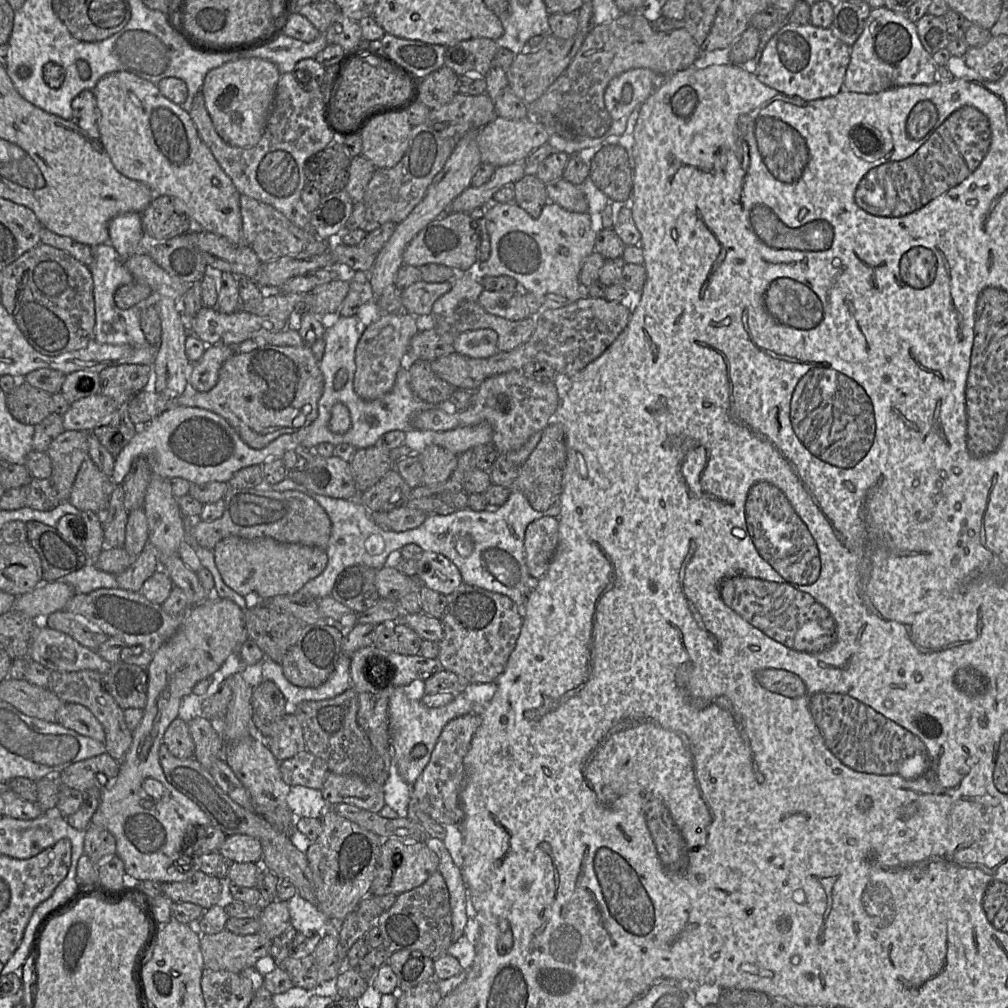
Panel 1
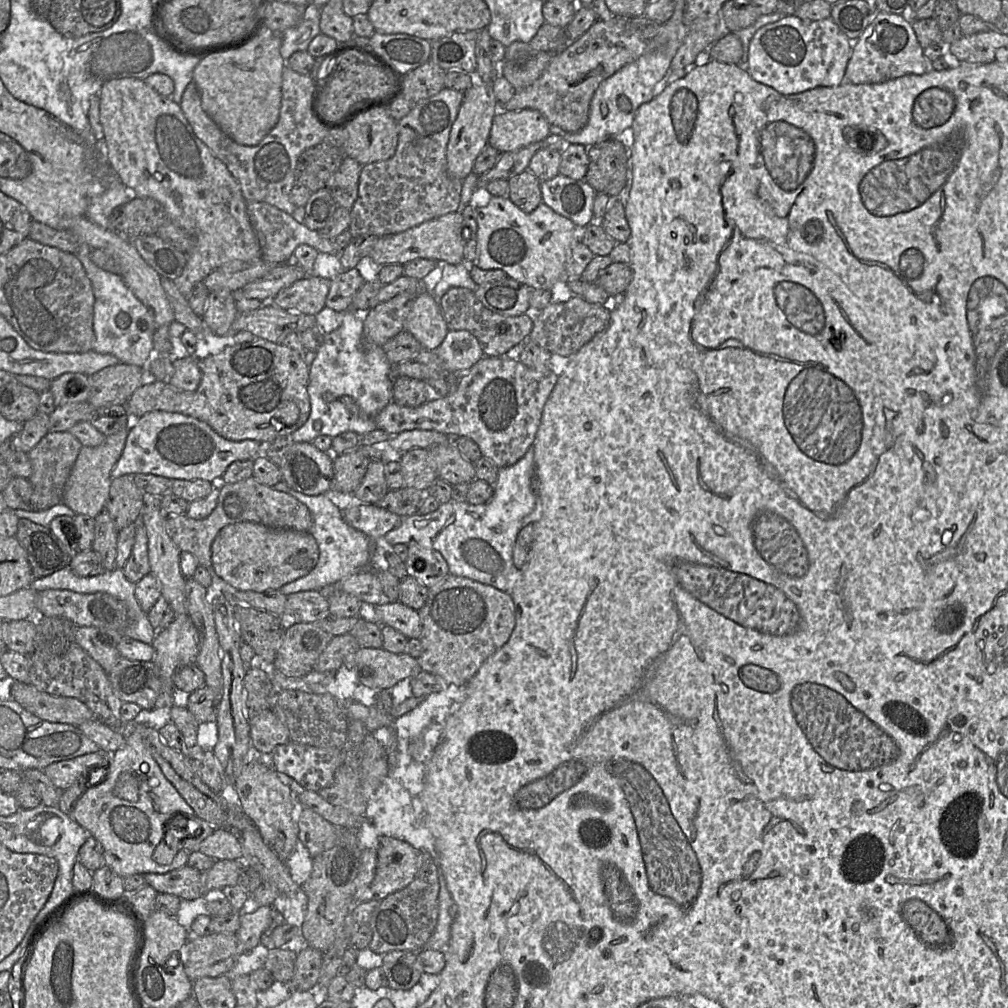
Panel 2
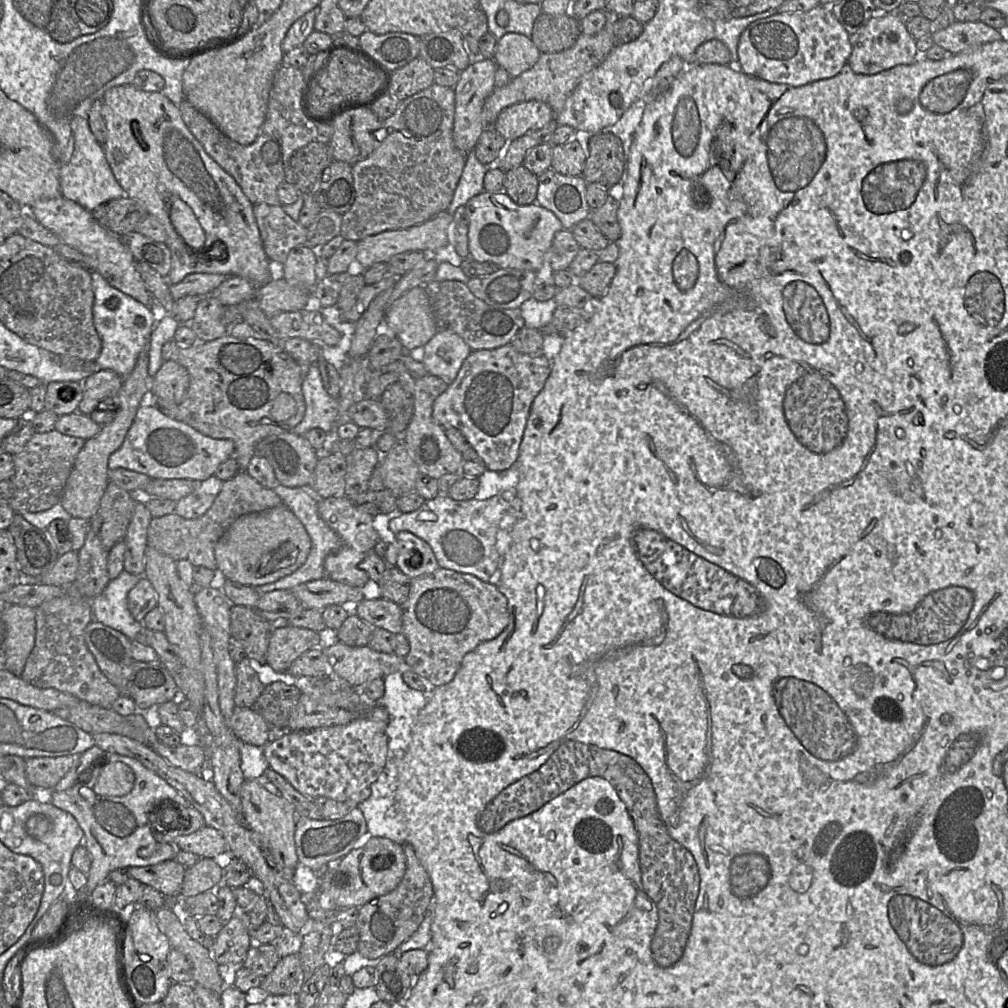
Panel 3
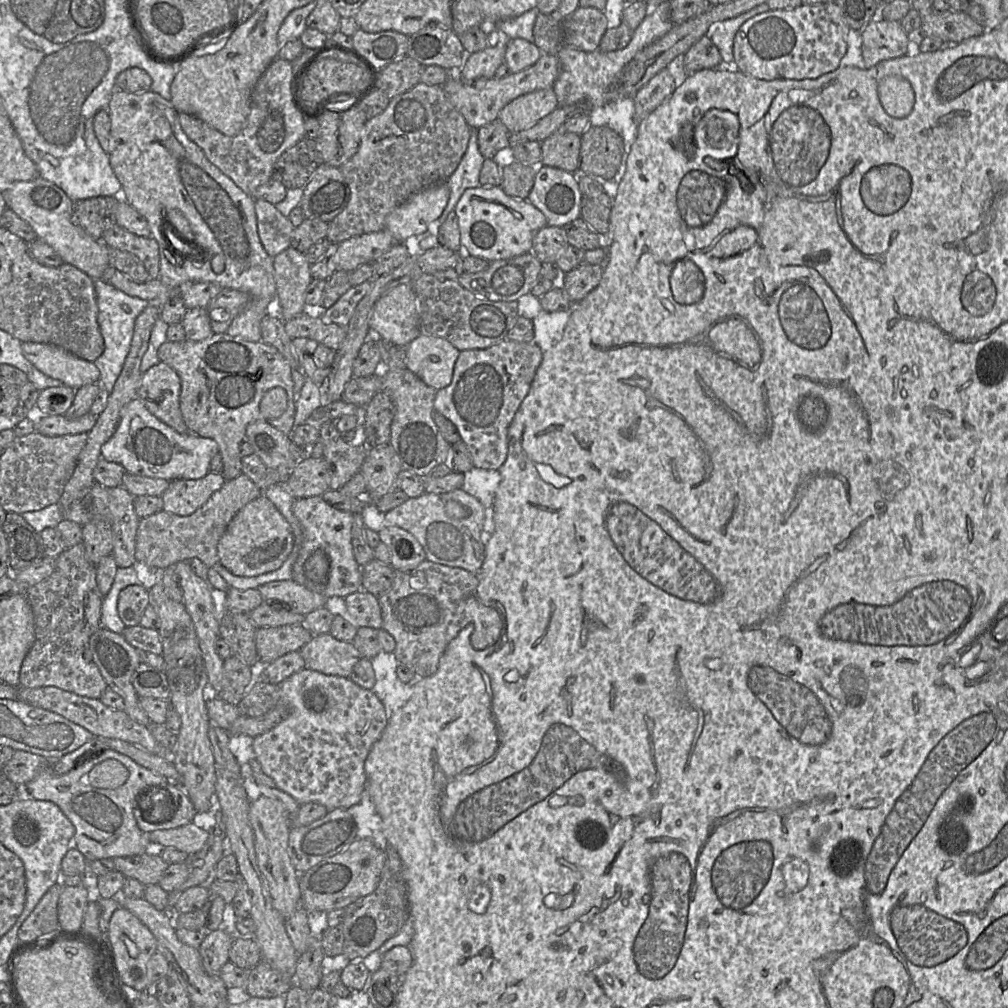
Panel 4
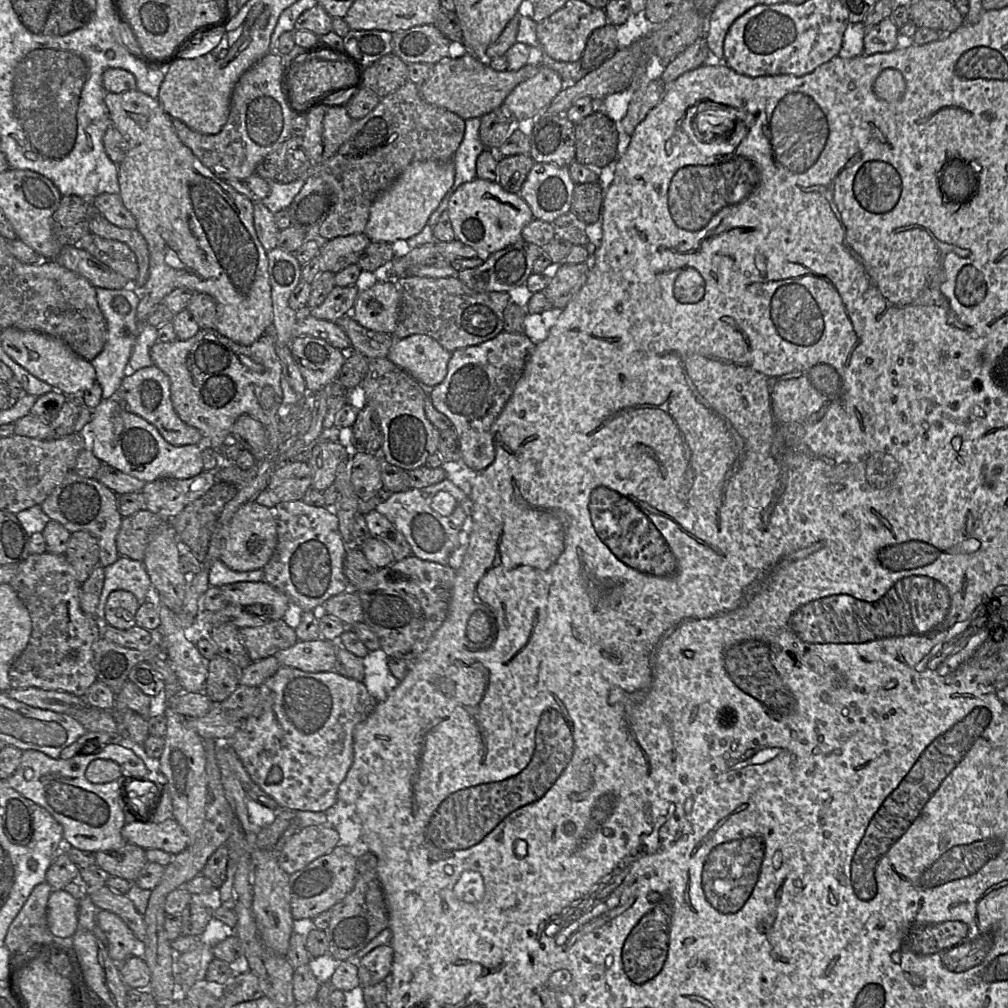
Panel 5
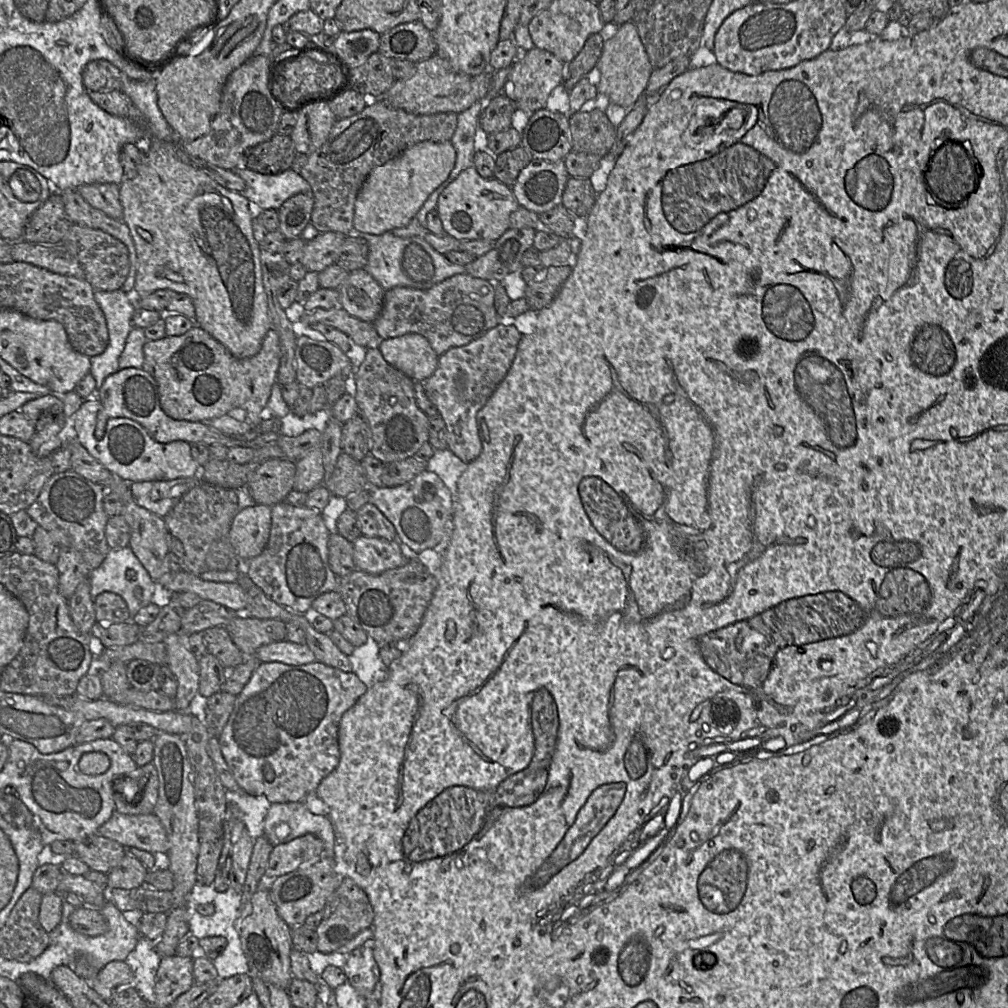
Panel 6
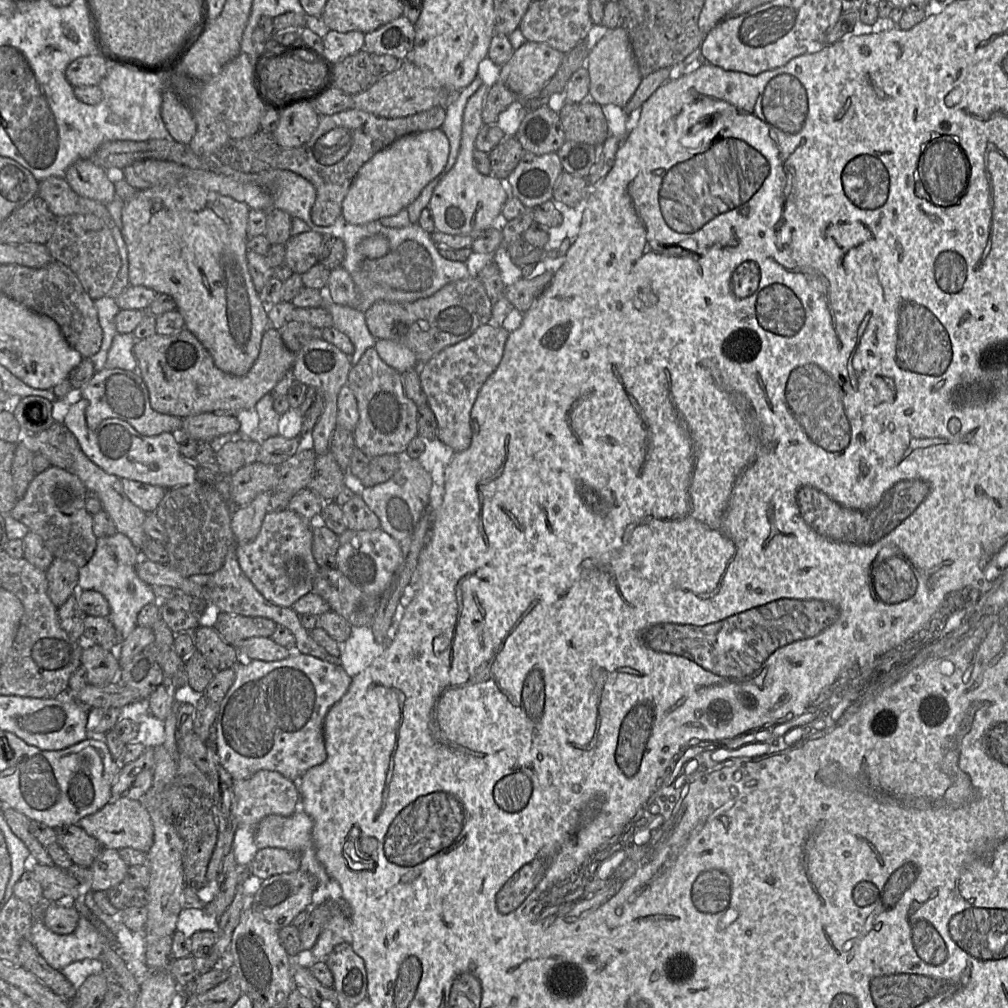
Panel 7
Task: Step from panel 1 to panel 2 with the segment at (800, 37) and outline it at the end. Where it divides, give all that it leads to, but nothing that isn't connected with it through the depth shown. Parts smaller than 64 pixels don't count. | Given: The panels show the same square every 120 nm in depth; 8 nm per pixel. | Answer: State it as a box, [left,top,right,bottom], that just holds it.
[747,15,853,95]

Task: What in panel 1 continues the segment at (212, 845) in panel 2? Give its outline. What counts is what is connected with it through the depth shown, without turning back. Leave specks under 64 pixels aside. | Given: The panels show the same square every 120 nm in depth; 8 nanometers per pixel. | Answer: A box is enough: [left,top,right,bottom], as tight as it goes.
[218,834,263,863]

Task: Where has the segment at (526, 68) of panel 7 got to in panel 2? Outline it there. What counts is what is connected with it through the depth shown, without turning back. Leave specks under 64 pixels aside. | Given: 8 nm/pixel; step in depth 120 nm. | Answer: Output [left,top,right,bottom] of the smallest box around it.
[488,110,550,153]

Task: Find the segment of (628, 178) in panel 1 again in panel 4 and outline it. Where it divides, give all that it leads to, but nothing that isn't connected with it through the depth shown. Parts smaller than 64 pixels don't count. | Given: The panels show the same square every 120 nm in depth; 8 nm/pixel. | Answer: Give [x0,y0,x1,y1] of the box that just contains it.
[578,125,623,181]

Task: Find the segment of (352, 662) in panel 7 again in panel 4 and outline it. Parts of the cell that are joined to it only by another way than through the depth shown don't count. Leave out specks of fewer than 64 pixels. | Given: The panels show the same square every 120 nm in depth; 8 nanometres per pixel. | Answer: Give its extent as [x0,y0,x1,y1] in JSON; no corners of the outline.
[370,651,413,712]

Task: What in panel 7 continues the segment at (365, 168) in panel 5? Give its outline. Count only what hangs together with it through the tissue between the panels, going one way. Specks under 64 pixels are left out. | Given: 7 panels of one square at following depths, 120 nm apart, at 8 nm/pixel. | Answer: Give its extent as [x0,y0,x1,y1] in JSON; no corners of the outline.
[271,106,446,226]

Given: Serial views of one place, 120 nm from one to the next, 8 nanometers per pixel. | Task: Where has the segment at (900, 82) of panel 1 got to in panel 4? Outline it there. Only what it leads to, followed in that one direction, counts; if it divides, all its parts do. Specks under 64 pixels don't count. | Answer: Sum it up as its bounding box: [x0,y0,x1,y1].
[862,19,909,68]

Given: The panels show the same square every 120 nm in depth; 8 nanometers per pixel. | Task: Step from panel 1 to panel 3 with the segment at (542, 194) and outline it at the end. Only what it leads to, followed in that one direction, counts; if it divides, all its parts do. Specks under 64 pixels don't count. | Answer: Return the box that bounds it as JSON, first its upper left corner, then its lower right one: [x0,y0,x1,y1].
[504,165,538,205]

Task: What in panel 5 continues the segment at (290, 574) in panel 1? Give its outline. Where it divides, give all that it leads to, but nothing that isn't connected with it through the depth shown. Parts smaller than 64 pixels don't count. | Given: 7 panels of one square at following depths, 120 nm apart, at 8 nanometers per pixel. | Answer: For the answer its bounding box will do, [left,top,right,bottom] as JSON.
[219,501,277,571]

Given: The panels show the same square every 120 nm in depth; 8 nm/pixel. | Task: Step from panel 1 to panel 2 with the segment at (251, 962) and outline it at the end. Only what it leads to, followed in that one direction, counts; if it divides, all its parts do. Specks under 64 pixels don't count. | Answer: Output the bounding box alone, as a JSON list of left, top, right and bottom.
[182,933,243,982]

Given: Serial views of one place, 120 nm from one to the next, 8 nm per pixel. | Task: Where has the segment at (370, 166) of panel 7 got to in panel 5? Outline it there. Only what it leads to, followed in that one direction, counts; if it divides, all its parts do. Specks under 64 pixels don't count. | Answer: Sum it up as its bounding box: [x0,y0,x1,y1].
[364,159,455,243]

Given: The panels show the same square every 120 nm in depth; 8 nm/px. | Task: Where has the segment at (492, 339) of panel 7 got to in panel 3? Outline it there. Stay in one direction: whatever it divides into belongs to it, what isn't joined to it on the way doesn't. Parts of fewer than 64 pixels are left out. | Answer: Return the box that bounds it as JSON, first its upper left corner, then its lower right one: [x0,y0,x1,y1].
[432,344,552,471]

